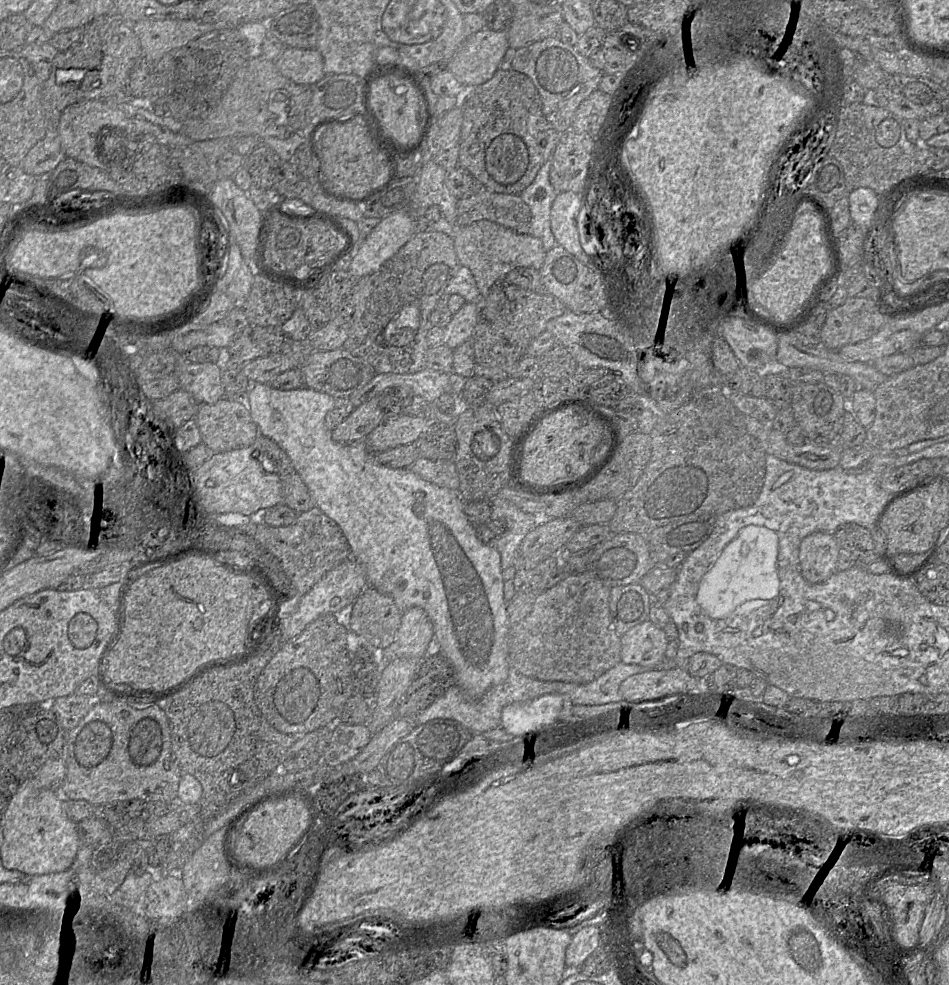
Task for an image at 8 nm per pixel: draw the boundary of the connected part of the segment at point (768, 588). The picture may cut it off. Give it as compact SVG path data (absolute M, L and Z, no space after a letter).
M756 525L744 527L702 578L697 603L710 617L720 619L729 616L747 601L776 597L779 593L777 556L778 537L774 531Z

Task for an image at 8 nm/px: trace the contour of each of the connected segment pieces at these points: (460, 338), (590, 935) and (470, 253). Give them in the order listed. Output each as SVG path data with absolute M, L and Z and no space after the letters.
M466 302L444 328L443 344L454 350L465 341L471 340L477 324L477 317L478 304Z
M587 926L576 933L566 949L565 962L568 969L579 969L584 961L601 946L599 926Z
M480 220L465 227L456 226L453 239L459 263L472 272L481 295L486 295L495 283L517 267L540 269L546 256L539 238L517 233L489 220Z

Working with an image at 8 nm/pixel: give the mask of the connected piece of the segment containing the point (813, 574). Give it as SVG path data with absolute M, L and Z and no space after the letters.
M814 532L805 536L799 547L799 566L804 579L817 584L837 570L839 545L830 532Z

